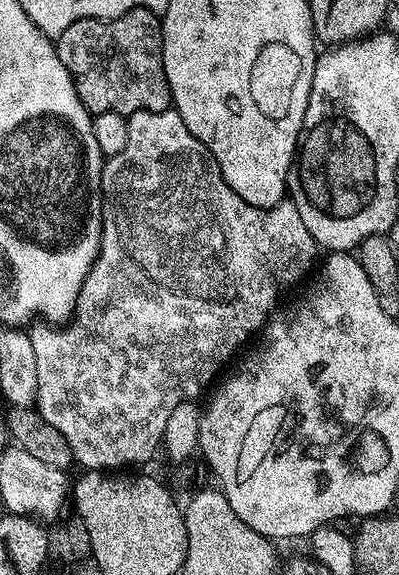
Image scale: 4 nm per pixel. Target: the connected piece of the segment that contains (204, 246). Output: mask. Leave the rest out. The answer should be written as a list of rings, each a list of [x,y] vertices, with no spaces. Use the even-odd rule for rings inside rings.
[[[137,111],[128,116],[126,124],[128,145],[124,145],[120,153],[109,156],[102,169],[102,248],[98,251],[94,268],[86,274],[86,280],[82,283],[74,314],[61,329],[54,325],[34,325],[28,331],[33,352],[36,353],[36,410],[44,421],[48,421],[48,425],[53,425],[60,429],[60,433],[64,433],[64,439],[74,453],[77,466],[92,471],[130,469],[134,467],[133,463],[146,463],[160,451],[162,434],[168,425],[168,413],[172,413],[178,403],[189,400],[193,391],[211,386],[210,378],[254,334],[255,338],[265,328],[268,320],[275,314],[274,306],[277,305],[282,290],[300,282],[309,273],[314,258],[320,254],[318,242],[314,240],[312,233],[308,233],[297,205],[293,201],[283,201],[268,208],[248,205],[248,201],[240,198],[226,184],[214,155],[196,136],[190,134],[188,125],[184,125],[178,111]]]

